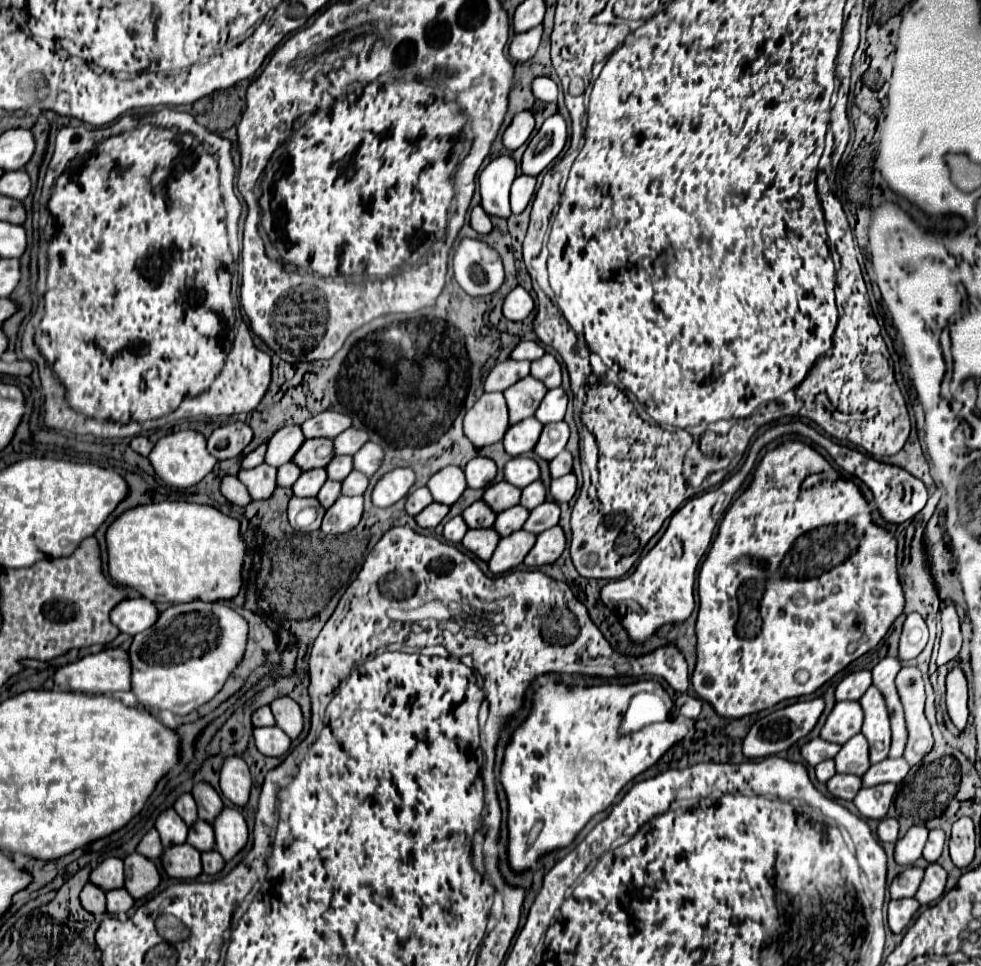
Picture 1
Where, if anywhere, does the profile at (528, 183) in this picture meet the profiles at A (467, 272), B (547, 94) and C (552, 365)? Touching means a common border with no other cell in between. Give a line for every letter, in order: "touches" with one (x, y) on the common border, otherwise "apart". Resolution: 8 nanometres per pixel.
A: apart
B: apart
C: apart

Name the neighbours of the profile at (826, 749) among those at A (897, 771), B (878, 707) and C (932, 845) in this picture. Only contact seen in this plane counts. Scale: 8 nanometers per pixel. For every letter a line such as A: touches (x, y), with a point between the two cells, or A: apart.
A: apart
B: apart
C: apart

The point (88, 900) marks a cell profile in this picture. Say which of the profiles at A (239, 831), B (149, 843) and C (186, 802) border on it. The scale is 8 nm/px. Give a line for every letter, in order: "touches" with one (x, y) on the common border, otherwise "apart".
A: apart
B: apart
C: apart

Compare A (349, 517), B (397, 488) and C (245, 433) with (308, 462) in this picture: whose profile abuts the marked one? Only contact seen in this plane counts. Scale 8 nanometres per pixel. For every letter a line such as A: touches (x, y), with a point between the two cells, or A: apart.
A: apart
B: apart
C: apart

